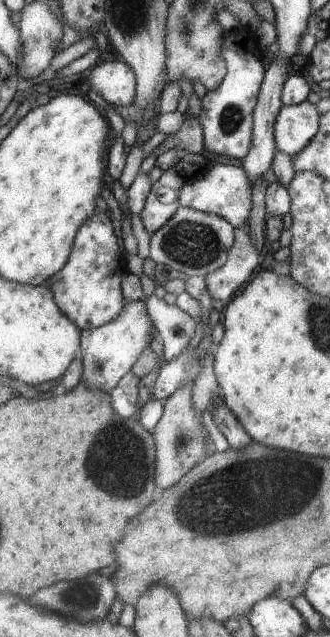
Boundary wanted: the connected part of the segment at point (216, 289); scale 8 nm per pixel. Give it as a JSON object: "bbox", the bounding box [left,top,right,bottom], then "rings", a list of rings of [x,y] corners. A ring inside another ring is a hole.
{"bbox":[204,222,258,305],"rings":[[[248,222],[234,228],[234,243],[222,267],[205,275],[204,285],[212,299],[223,305],[230,302],[232,293],[248,279],[252,269],[258,265],[258,249],[250,243]]]}

